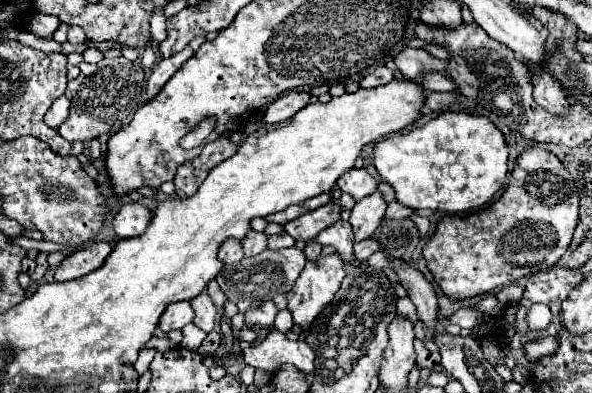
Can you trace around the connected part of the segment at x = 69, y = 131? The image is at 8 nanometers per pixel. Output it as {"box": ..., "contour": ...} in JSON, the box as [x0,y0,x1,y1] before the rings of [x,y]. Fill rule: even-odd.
{"box":[59,57,145,141],"contour":[[[125,57],[101,59],[99,65],[81,63],[81,75],[67,83],[65,95],[71,99],[69,119],[59,127],[59,135],[67,141],[91,141],[99,135],[113,135],[121,131],[143,105],[145,69],[139,61],[127,61]]]}

